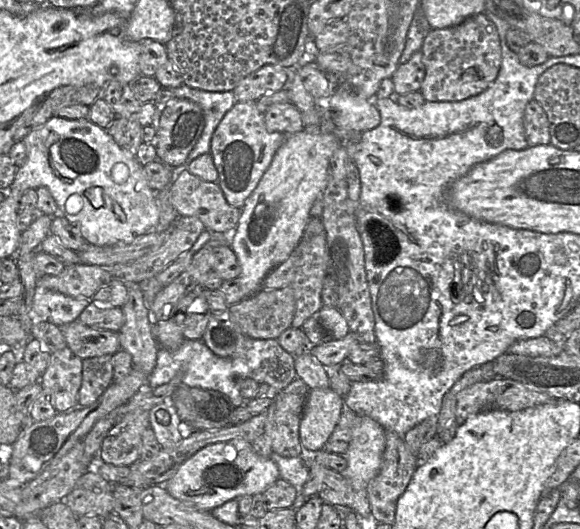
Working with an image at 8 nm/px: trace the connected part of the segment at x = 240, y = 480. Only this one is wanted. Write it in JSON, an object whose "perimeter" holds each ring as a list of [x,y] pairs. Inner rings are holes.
{"perimeter":[[[234,439],[202,448],[184,461],[163,486],[170,495],[185,504],[211,511],[243,495],[261,494],[279,478],[278,466],[270,457],[258,455],[250,442]]]}

